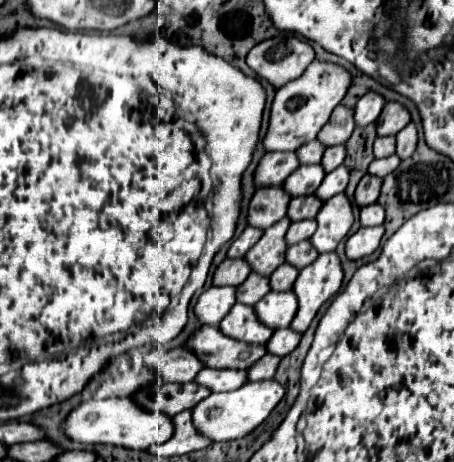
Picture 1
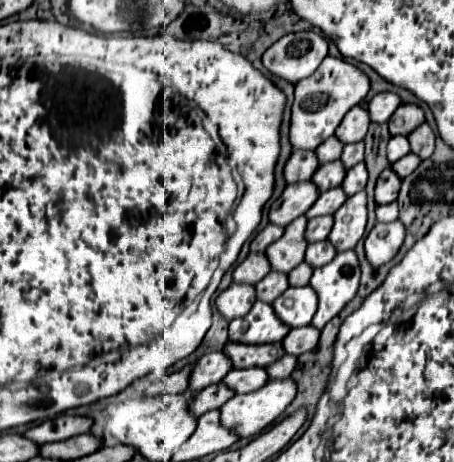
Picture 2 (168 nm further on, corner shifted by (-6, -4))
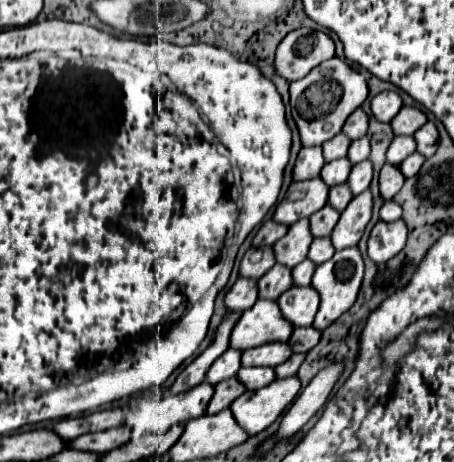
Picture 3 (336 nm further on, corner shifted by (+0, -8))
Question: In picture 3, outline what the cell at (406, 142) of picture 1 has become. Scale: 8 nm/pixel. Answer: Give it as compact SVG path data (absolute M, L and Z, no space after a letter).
M434 122L424 124L416 134L414 134L416 142L418 142L418 152L424 154L426 158L430 158L436 148L438 148L438 128Z

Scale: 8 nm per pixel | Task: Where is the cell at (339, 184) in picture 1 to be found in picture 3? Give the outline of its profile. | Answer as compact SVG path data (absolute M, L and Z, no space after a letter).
M370 160L354 164L354 168L350 172L350 178L348 178L348 184L350 184L350 190L352 190L354 196L360 194L360 192L364 192L370 186L372 174L374 174L374 166L372 166Z

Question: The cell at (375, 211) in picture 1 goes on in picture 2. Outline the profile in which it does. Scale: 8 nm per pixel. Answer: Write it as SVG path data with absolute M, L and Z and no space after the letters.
M396 202L376 208L376 220L378 222L394 222L396 218L398 218L398 206L396 206Z

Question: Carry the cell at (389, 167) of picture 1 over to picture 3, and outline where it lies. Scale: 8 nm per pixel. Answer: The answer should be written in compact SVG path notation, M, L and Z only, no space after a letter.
M414 152L412 156L408 156L402 164L400 164L400 170L402 170L402 174L404 176L414 176L418 170L420 170L420 166L424 164L424 156L420 156L418 152Z

